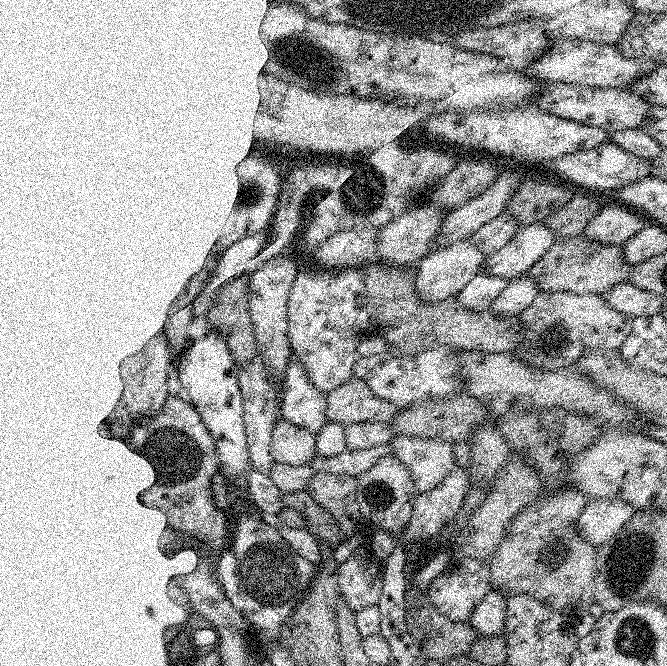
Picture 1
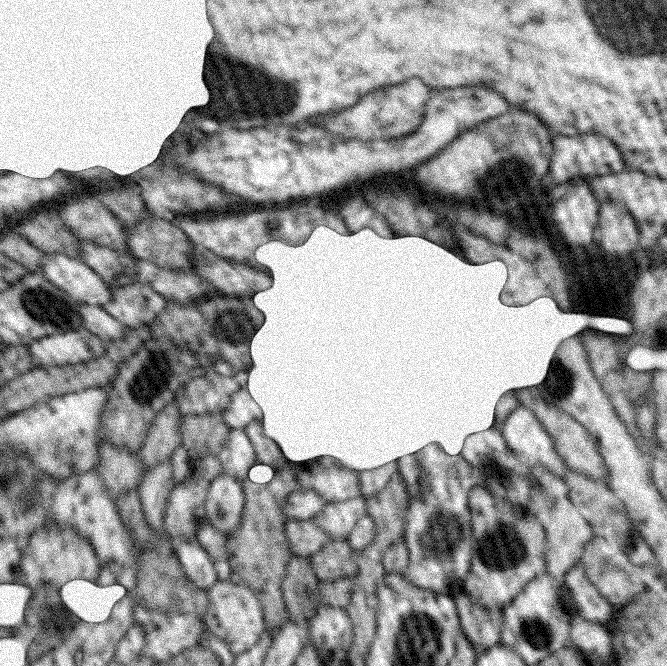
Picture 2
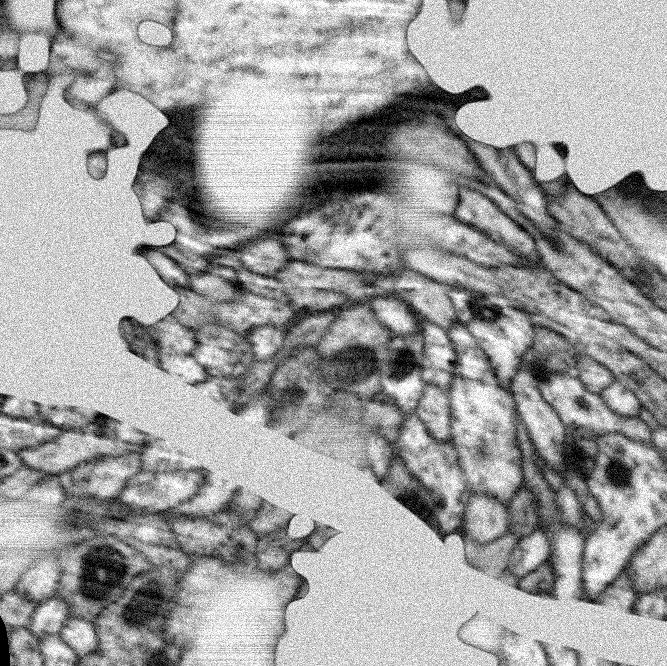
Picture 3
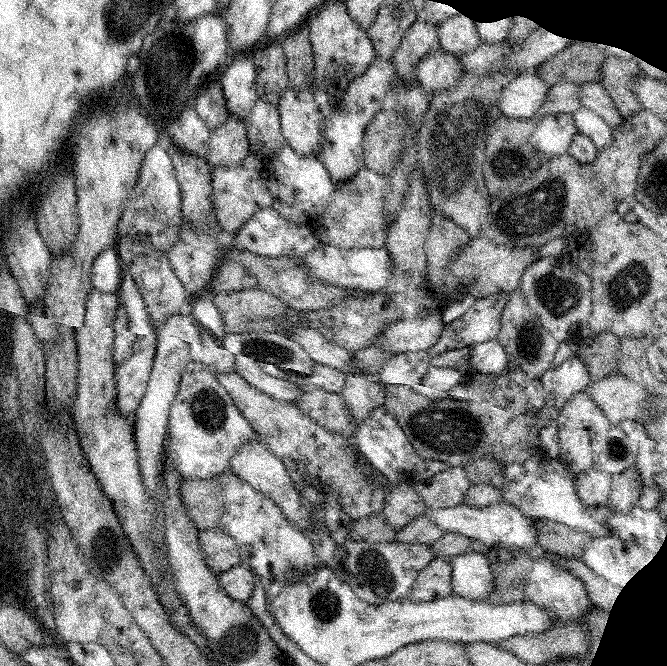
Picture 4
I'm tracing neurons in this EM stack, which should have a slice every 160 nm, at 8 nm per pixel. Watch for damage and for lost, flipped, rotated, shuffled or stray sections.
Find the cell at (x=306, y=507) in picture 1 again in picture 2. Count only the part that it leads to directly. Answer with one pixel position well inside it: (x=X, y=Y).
(x=335, y=560)

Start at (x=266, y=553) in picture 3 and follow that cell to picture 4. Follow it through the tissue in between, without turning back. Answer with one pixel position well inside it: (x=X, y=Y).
(x=423, y=333)

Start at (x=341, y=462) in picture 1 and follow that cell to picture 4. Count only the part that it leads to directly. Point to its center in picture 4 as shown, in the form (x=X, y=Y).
(x=450, y=488)

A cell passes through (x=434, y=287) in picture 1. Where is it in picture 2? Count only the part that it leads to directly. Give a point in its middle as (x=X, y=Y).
(x=181, y=286)

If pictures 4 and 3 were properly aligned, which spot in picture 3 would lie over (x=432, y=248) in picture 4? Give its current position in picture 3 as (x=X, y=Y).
(x=204, y=511)

